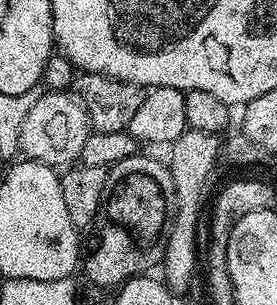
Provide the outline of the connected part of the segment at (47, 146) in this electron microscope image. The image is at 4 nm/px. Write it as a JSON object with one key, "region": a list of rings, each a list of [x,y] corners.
{"region":[[[45,91],[38,96],[23,123],[19,135],[20,152],[30,161],[54,167],[69,167],[80,158],[90,132],[89,114],[76,96],[65,91]]]}

